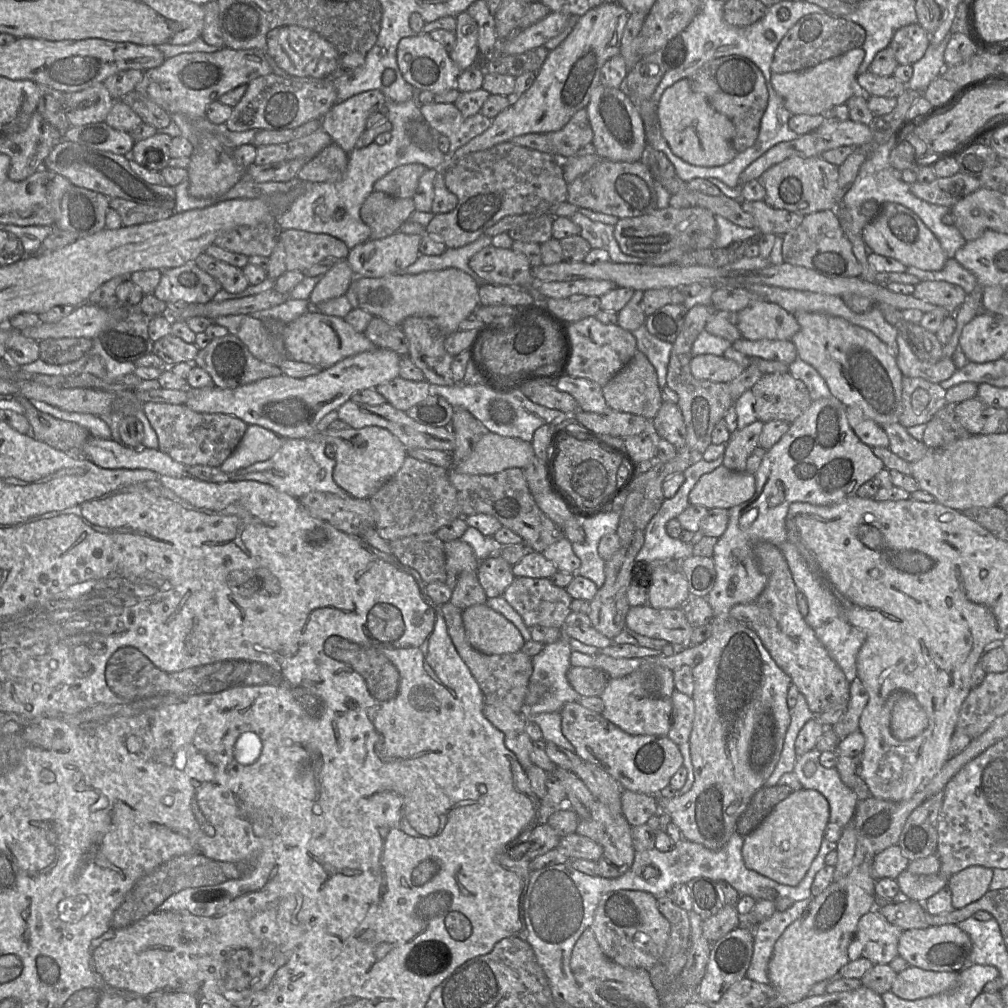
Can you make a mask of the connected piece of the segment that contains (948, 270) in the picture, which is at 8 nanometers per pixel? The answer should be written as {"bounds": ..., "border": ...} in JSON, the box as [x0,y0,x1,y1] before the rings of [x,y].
{"bounds":[906,259,977,295],"border":[[[947,259],[944,267],[939,271],[921,270],[916,267],[907,267],[906,272],[917,277],[920,281],[945,281],[960,286],[968,295],[977,286],[976,277],[956,259]]]}

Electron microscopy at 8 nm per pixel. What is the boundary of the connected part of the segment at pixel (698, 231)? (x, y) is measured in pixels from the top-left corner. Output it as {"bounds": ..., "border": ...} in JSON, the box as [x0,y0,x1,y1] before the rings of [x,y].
{"bounds":[614,207,718,258],"border":[[[667,207],[638,217],[619,219],[614,226],[614,237],[621,251],[636,258],[654,258],[670,250],[703,250],[711,248],[718,229],[714,215],[706,208]]]}

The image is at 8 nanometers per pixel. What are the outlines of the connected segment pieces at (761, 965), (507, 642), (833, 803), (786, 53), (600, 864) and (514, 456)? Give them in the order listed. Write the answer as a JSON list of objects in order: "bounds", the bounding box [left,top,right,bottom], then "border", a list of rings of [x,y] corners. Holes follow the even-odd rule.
[{"bounds":[746,898,811,984],"border":[[[811,898],[796,901],[785,911],[776,910],[770,918],[756,926],[753,955],[746,973],[748,979],[770,984],[767,968],[775,943],[785,929],[802,915],[810,902]]]},{"bounds":[462,603,525,655],"border":[[[486,603],[462,611],[470,645],[486,655],[520,652],[525,641],[515,625]]]},{"bounds":[793,749,859,828],"border":[[[813,749],[797,758],[793,773],[805,790],[820,792],[829,803],[829,822],[837,823],[845,828],[852,823],[856,806],[859,802],[856,793],[841,780],[836,768],[825,768],[820,764],[821,752]],[[807,762],[816,765],[815,773],[811,777],[804,774]]]},{"bounds":[770,13,865,74],"border":[[[829,13],[808,14],[800,18],[782,38],[770,68],[776,74],[805,70],[852,49],[861,48],[865,39],[865,30],[855,22]]]},{"bounds":[576,800,636,878],"border":[[[598,800],[592,805],[590,818],[579,820],[576,833],[588,837],[603,847],[603,854],[596,861],[598,876],[617,878],[632,866],[636,852],[632,841],[632,828],[623,813],[612,813],[605,804]]]},{"bounds":[453,431,534,475],"border":[[[488,431],[471,455],[453,468],[461,474],[492,475],[508,468],[524,469],[534,456],[531,442]]]}]

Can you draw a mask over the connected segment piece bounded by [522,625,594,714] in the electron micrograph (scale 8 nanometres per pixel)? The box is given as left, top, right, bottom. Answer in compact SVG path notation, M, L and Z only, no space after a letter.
M563 625L560 629L560 638L554 643L546 644L540 653L532 657L533 672L530 682L542 684L547 691L537 703L527 706L527 709L522 714L560 712L566 703L579 702L582 695L570 685L567 679L567 672L571 666L594 667L594 656L572 651L569 640L570 638L566 635Z

